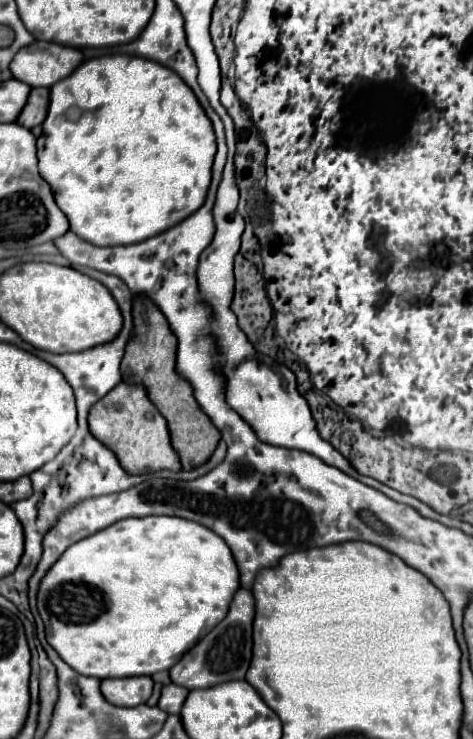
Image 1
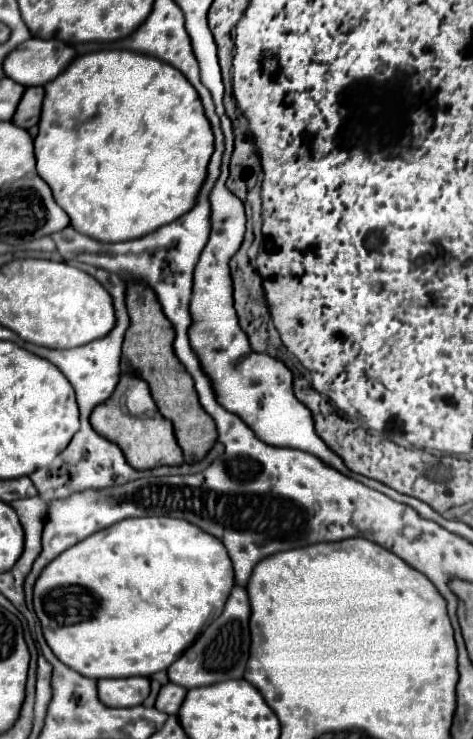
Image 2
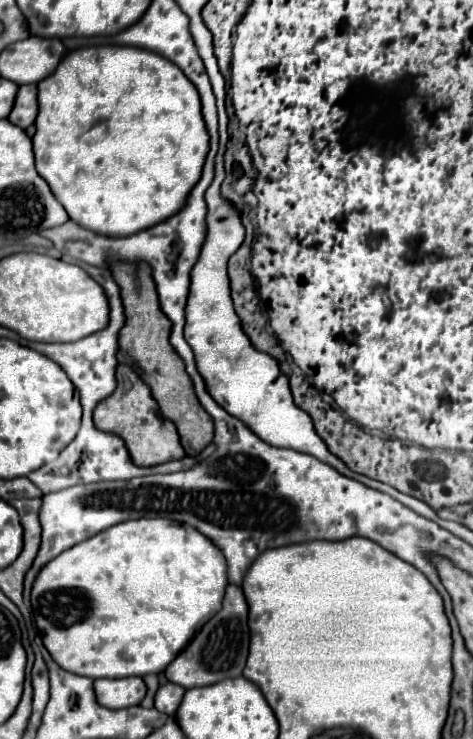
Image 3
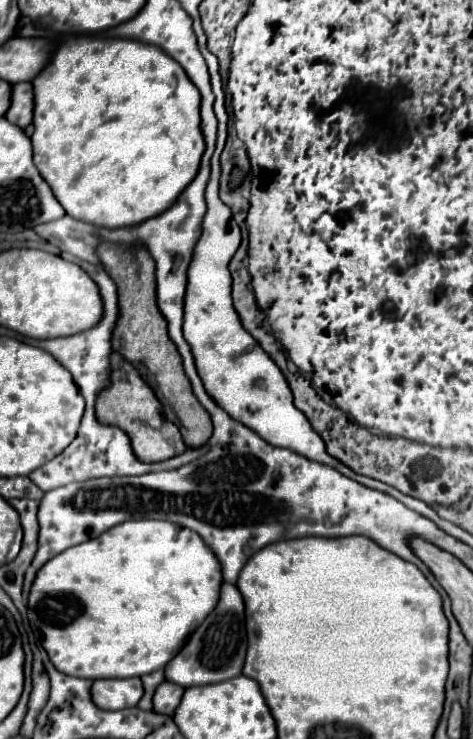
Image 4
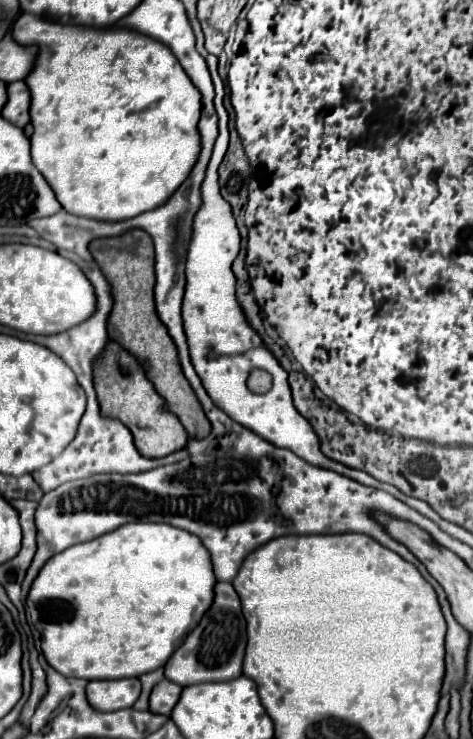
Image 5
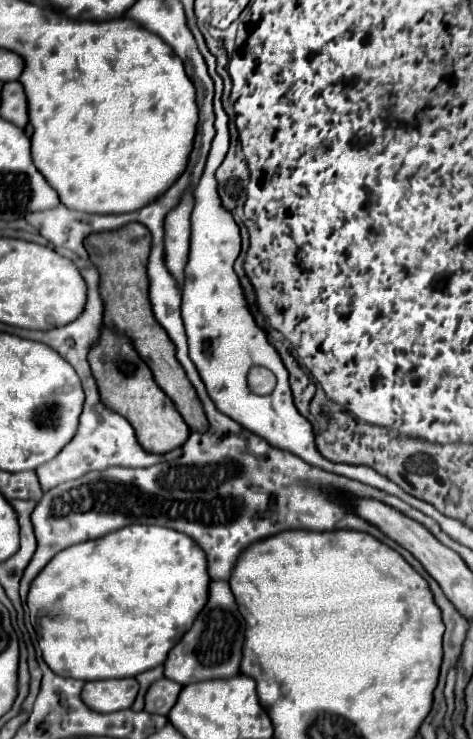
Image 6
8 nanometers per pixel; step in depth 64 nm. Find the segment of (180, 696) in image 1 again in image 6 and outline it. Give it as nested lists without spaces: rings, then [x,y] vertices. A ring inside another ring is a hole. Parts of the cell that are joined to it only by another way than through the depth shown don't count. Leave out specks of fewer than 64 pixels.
[[[160,678],[160,680],[156,680],[152,686],[150,686],[150,690],[148,690],[148,694],[146,694],[146,712],[156,712],[156,714],[162,714],[162,716],[166,716],[170,710],[172,710],[172,706],[176,704],[176,700],[178,700],[178,694],[180,694],[180,690],[182,690],[182,686],[178,686],[176,682],[172,682],[172,680],[168,680],[168,678]],[[156,700],[164,700],[164,706],[162,708],[156,708]]]

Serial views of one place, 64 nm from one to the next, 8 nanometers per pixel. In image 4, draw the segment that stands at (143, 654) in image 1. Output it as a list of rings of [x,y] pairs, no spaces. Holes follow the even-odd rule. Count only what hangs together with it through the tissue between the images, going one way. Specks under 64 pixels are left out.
[[[130,520],[122,522],[98,538],[92,538],[84,544],[72,546],[64,550],[62,554],[54,556],[48,564],[42,566],[42,570],[36,574],[36,580],[30,590],[30,602],[28,602],[28,618],[40,628],[42,632],[42,646],[48,652],[52,664],[68,674],[68,676],[78,676],[78,678],[130,678],[130,676],[144,676],[156,670],[162,670],[174,654],[186,644],[188,636],[206,620],[206,616],[216,608],[220,600],[220,586],[222,586],[222,566],[220,560],[214,556],[212,548],[204,544],[204,540],[192,532],[190,528],[176,526],[172,522],[162,522],[162,520]]]

